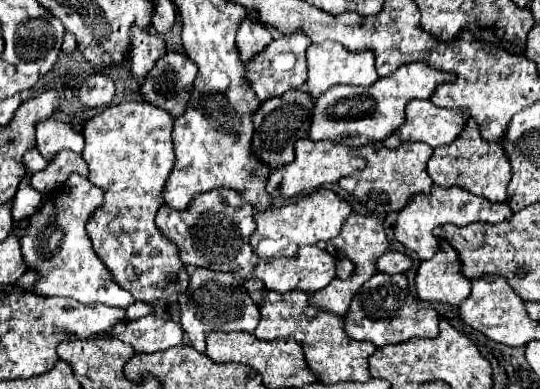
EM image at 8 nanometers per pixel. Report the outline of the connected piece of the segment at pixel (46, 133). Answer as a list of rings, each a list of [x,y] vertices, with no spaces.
[[[55,119],[37,123],[37,149],[47,159],[55,157],[61,149],[71,149],[75,153],[81,153],[83,145],[85,145],[83,135],[75,133],[69,123]]]

